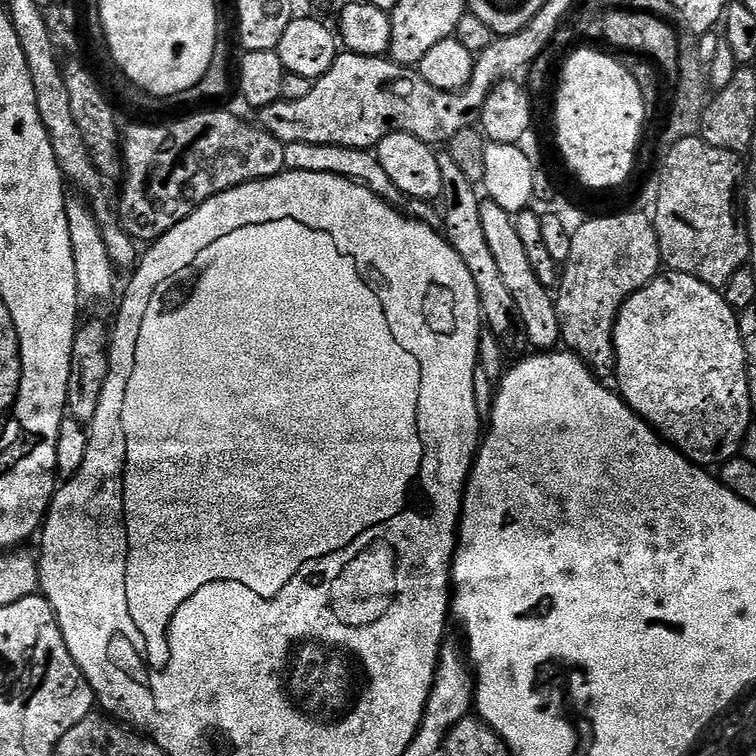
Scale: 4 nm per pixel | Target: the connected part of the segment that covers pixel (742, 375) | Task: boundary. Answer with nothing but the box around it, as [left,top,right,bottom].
[614,271,754,466]

